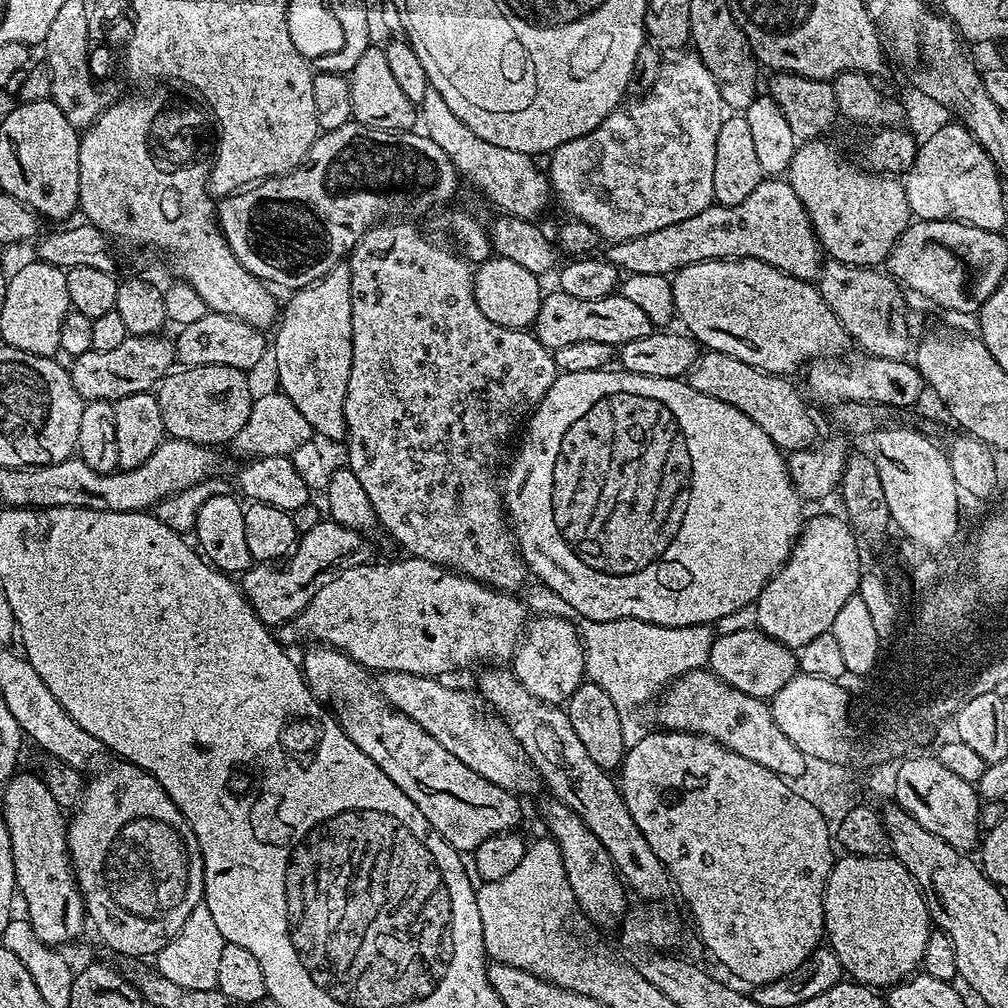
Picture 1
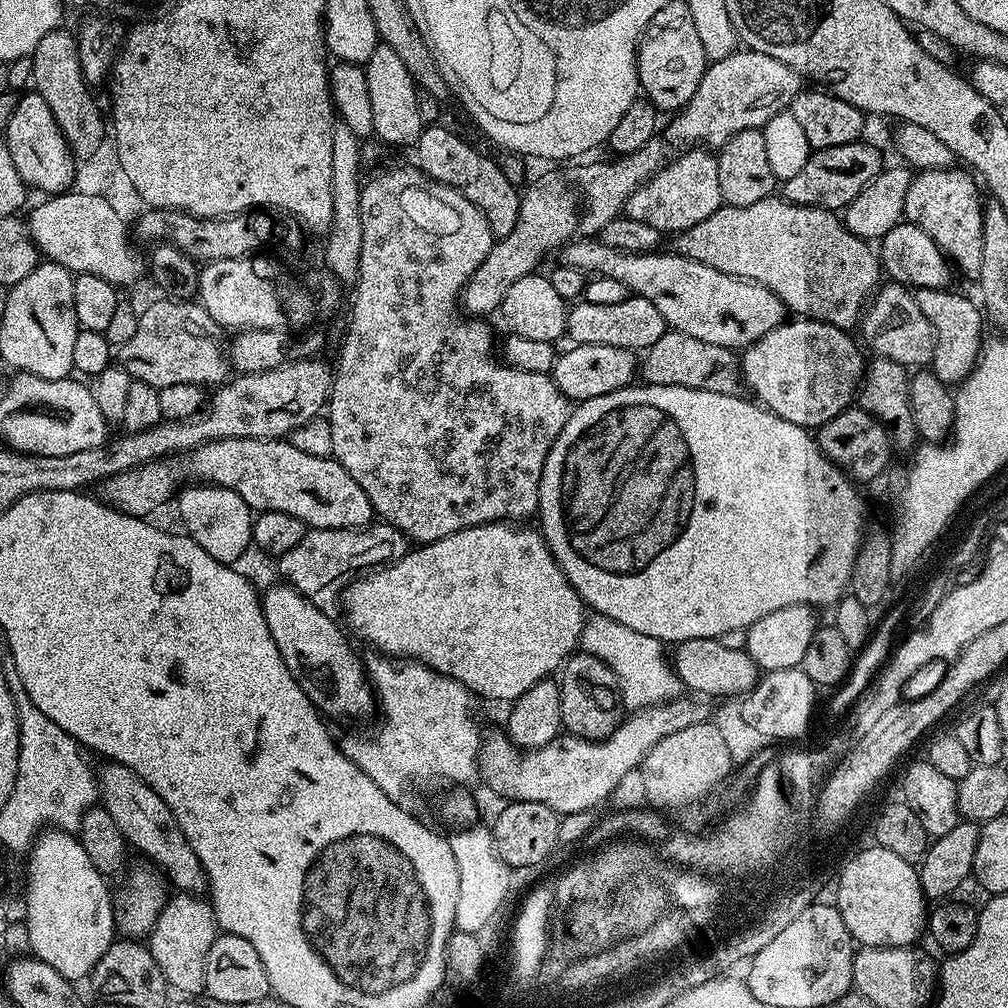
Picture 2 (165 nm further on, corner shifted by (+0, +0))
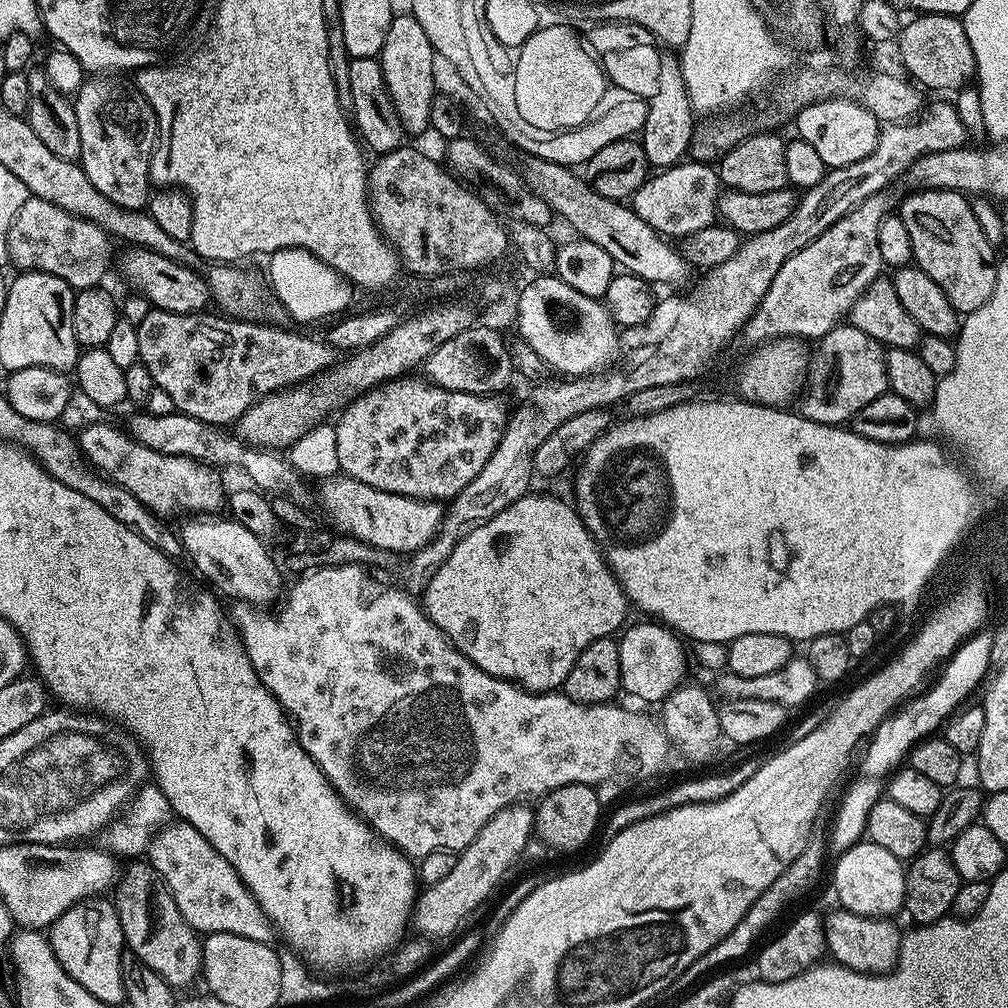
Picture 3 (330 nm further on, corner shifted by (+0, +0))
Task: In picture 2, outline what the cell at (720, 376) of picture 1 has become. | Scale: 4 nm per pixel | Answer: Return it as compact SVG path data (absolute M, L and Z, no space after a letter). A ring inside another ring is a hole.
M666 330L662 338L658 338L658 342L654 342L654 346L650 346L643 356L644 361L638 364L638 376L643 383L686 386L690 390L706 390L710 394L741 395L741 361L737 353L726 346L714 346L693 335Z

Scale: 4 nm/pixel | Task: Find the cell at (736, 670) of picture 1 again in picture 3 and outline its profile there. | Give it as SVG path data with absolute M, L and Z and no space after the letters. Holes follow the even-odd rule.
M659 622L644 623L648 624L625 627L619 637L620 687L625 693L628 691L630 695L648 704L659 705L685 683L684 675L688 672L690 652L684 649L685 641L671 628Z

